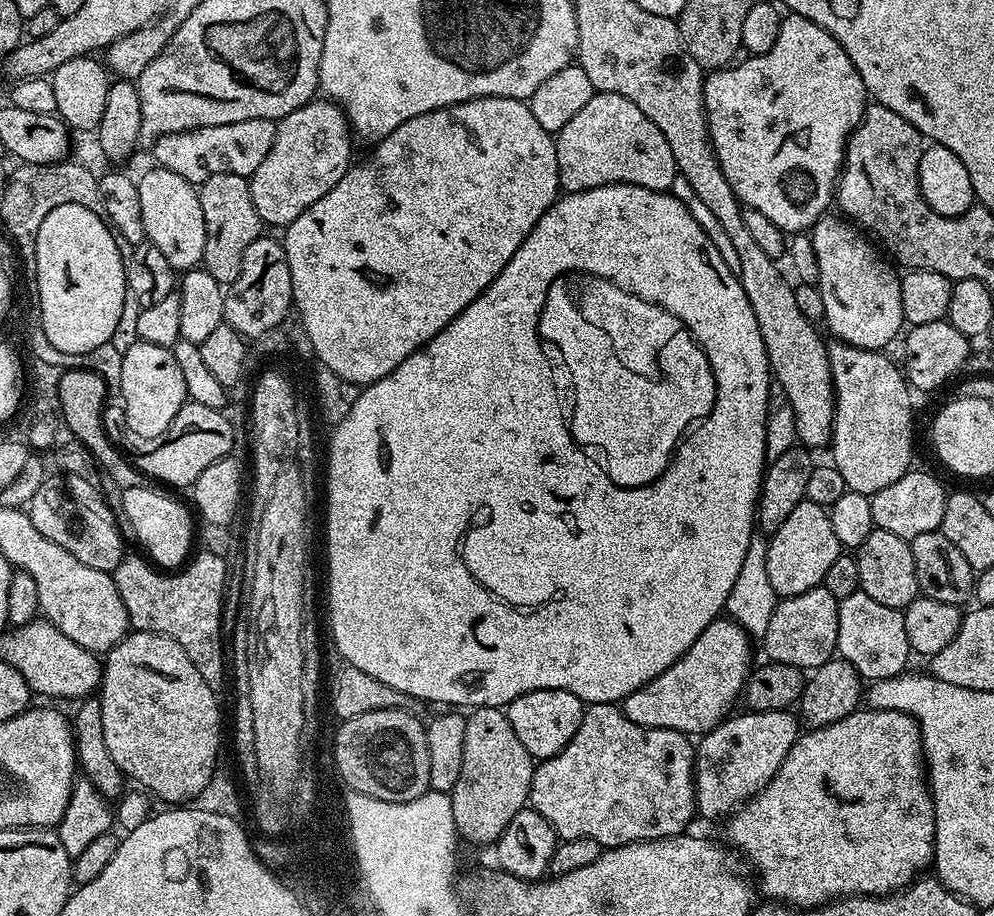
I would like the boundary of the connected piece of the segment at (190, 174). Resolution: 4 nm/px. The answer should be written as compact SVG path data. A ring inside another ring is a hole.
M250 118L246 122L230 122L222 126L206 126L195 128L189 132L175 132L169 136L159 136L155 144L151 145L150 152L157 165L174 174L178 178L186 178L191 184L199 185L206 182L214 174L238 174L239 176L252 177L254 170L262 166L262 158L270 154L270 146L274 146L274 134L276 133L277 121L266 118Z

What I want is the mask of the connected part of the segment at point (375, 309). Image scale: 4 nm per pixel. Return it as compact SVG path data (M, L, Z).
M483 96L455 104L449 108L439 108L426 114L418 114L418 118L410 118L410 122L402 122L398 130L394 130L387 138L375 145L369 160L353 163L347 174L330 190L330 194L322 194L318 202L314 202L294 222L290 222L282 232L282 243L286 250L286 262L290 262L290 278L292 279L292 303L294 312L305 324L306 333L313 343L315 359L323 367L328 368L338 378L357 386L367 386L378 382L378 378L386 378L390 370L394 370L410 354L414 354L430 338L434 338L449 324L514 258L514 250L526 242L530 230L546 214L548 207L561 195L558 178L558 154L553 133L542 130L538 122L534 122L534 114L527 103L514 98L498 98Z

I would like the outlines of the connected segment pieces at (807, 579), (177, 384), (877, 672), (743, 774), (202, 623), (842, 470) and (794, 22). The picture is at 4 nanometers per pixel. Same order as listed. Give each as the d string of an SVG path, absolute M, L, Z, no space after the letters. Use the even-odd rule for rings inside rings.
M803 500L786 517L786 522L771 533L766 554L766 570L770 574L770 586L774 586L777 597L806 594L806 590L819 588L826 578L826 570L834 558L842 555L838 537L834 535L834 526L830 526L828 509L809 500Z
M137 338L125 350L122 358L122 382L118 396L122 401L128 431L147 440L162 434L170 422L174 422L174 414L178 414L188 400L186 378L182 378L175 351Z
M861 591L839 601L838 642L836 643L839 659L850 662L850 666L858 670L861 680L865 682L901 675L909 667L908 656L913 655L910 642L906 638L903 611L899 608L882 606L882 602L870 598L870 594Z
M744 710L741 716L729 715L717 728L699 737L695 745L696 754L696 810L708 820L727 817L729 813L740 807L745 800L761 792L774 778L776 767L790 754L794 742L802 734L802 724L795 715L788 710L770 710L769 712L754 712Z
M200 550L183 567L169 574L157 570L143 555L140 556L125 555L116 571L111 573L113 582L118 586L118 594L122 594L122 606L126 606L129 625L138 632L157 632L174 638L174 642L186 650L190 662L198 666L198 674L206 678L206 686L220 690L224 684L224 644L220 641L220 615L224 612L224 583L228 580L229 561L218 554Z
M832 342L828 344L828 357L830 358L830 366L832 367L832 387L836 393L836 413L834 414L834 422L832 423L832 438L830 441L830 449L832 448L831 463L836 465L838 474L842 474L844 486L847 491L857 492L863 496L872 497L878 490L886 490L886 486L891 486L893 482L898 482L898 478L902 478L913 467L912 464L912 396L913 389L907 380L904 379L904 373L901 365L896 364L883 351L874 349L858 349L841 342Z
M788 14L780 21L778 42L766 50L766 54L748 56L727 68L712 70L707 73L704 82L704 110L708 117L708 137L712 140L712 149L720 163L722 174L730 184L730 190L736 195L744 208L758 210L765 218L770 218L774 226L778 226L786 234L804 234L811 230L820 217L833 207L836 186L840 179L840 169L844 167L844 149L848 147L848 138L853 130L860 125L864 110L870 97L854 62L846 54L846 50L822 26L810 22L810 18L802 18L795 14Z

